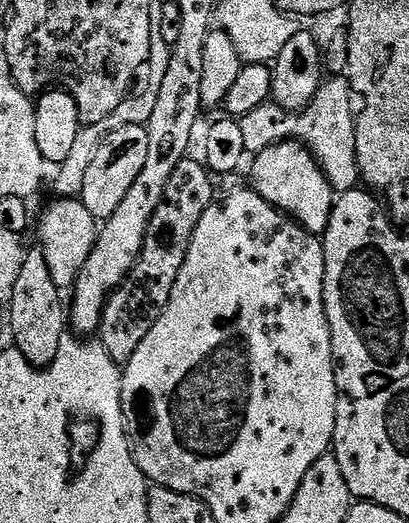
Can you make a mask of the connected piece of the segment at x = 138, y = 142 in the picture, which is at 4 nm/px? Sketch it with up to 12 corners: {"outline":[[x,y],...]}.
{"outline":[[142,124],[113,130],[85,170],[82,201],[108,220],[149,155]]}

